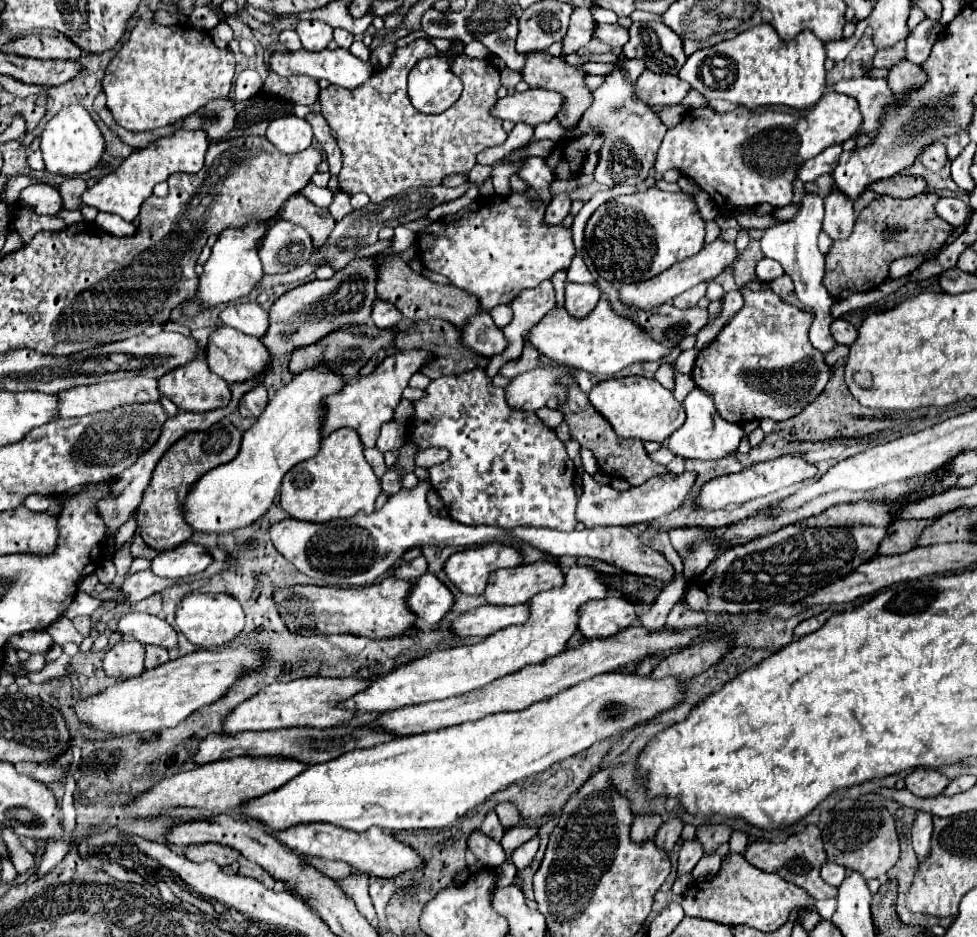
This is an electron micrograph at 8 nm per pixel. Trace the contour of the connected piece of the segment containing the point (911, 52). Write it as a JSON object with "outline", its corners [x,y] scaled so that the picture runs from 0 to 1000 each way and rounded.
{"outline":[[[945,21],[937,32],[934,36],[930,36],[928,41],[928,64],[937,66],[937,68],[945,68],[951,58],[953,58],[953,47],[949,43],[949,34],[957,28],[957,26],[965,26],[963,23],[955,23],[955,21]]]}

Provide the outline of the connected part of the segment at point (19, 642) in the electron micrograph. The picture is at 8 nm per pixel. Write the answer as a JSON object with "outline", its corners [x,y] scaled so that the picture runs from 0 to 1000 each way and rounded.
{"outline":[[[46,672],[28,674],[21,679],[9,681],[7,689],[15,689],[17,694],[28,694],[30,698],[44,698],[46,700],[46,698],[50,698],[50,694],[54,689],[54,681]]]}

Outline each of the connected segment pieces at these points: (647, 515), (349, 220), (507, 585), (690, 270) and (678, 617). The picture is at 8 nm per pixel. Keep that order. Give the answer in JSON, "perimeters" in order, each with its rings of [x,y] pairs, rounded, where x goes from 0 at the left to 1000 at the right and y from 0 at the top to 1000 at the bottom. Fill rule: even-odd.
{"perimeters":[[[[681,504],[677,508],[662,512],[660,517],[646,519],[644,523],[634,525],[627,519],[617,519],[617,517],[609,514],[603,506],[599,506],[597,508],[599,525],[591,538],[591,555],[597,557],[601,564],[644,561],[644,559],[656,559],[656,557],[672,555],[679,549],[685,549],[699,538],[699,534],[707,527],[711,510],[713,510],[713,504],[699,504],[697,508],[689,506],[689,504]]],[[[476,194],[476,196],[470,199],[470,201],[455,201],[455,199],[445,199],[445,201],[419,201],[419,203],[406,207],[406,209],[402,209],[402,211],[396,211],[396,213],[390,216],[390,218],[378,216],[374,222],[361,224],[361,226],[355,228],[351,235],[347,235],[347,237],[343,239],[343,243],[341,243],[341,248],[339,248],[333,265],[331,265],[329,269],[320,269],[316,277],[322,280],[322,282],[327,282],[331,275],[337,275],[337,277],[339,277],[339,282],[337,282],[339,286],[343,286],[343,288],[353,286],[353,284],[363,275],[363,271],[365,271],[367,265],[386,258],[386,250],[388,250],[390,243],[394,243],[394,241],[406,243],[406,241],[410,241],[410,239],[415,239],[415,237],[429,235],[429,233],[437,231],[437,226],[439,226],[441,222],[474,209],[480,201],[482,201],[482,194]]],[[[554,598],[548,602],[533,602],[527,606],[515,606],[505,610],[496,638],[498,645],[537,645],[548,634],[578,623],[578,613],[572,602]]],[[[734,254],[732,258],[728,260],[722,260],[720,267],[715,271],[711,271],[709,275],[701,275],[699,280],[693,280],[689,282],[685,288],[681,288],[679,292],[666,297],[666,299],[660,299],[660,301],[652,301],[652,303],[640,303],[636,307],[636,318],[640,324],[646,324],[646,327],[652,327],[652,329],[666,329],[666,327],[675,327],[675,324],[681,324],[683,320],[689,320],[691,316],[703,312],[705,307],[713,305],[715,301],[726,301],[730,297],[734,297],[740,288],[748,286],[754,277],[756,277],[758,269],[754,267],[752,258],[750,256],[740,256],[740,254]]],[[[697,640],[689,647],[689,651],[685,653],[685,660],[683,660],[683,668],[687,668],[687,670],[699,670],[699,668],[718,666],[718,664],[722,664],[722,653],[705,651],[701,647],[701,642],[697,642]]]]}

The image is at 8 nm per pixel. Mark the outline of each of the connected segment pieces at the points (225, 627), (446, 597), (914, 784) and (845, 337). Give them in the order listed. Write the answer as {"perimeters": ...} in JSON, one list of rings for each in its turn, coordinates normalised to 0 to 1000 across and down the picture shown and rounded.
{"perimeters":[[[[195,634],[181,647],[181,668],[187,679],[202,692],[222,692],[243,681],[251,668],[251,653],[247,645],[232,634]]],[[[435,613],[431,615],[431,619],[423,621],[417,647],[431,662],[439,666],[449,666],[464,649],[464,634],[447,615]]],[[[934,822],[928,830],[926,830],[926,841],[943,852],[955,852],[961,850],[971,837],[971,830],[965,828],[959,822]]],[[[861,339],[853,342],[851,356],[853,356],[857,367],[867,367],[869,369],[869,367],[873,367],[877,363],[877,350],[873,346],[869,346],[867,342],[861,342]]]]}

